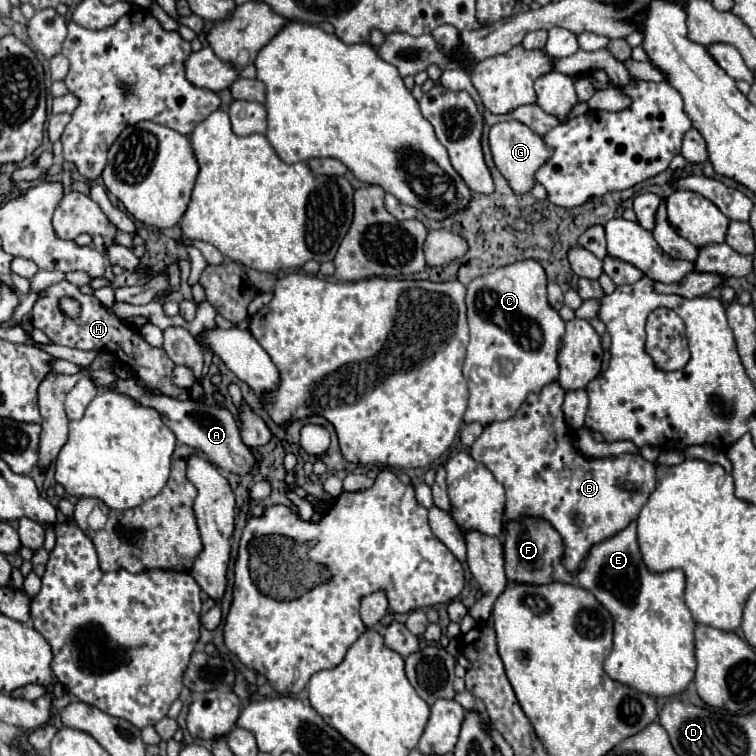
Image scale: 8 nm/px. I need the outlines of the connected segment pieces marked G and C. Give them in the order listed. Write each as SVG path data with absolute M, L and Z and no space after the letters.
M507 120L507 122L499 122L499 124L491 126L489 148L491 148L497 170L507 178L509 186L517 194L525 194L531 190L531 186L535 184L537 168L541 164L545 164L545 160L551 156L551 150L543 144L543 138L537 136L531 128L527 128L525 124L521 124L517 120Z
M523 260L511 266L497 268L495 272L475 278L467 286L467 320L471 330L471 340L462 372L468 380L469 406L465 412L465 422L479 422L483 426L511 418L531 392L541 392L547 384L557 380L557 352L561 348L561 336L565 332L565 322L547 302L547 276L537 260Z

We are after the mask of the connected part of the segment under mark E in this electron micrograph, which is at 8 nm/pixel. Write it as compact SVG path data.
M635 522L615 536L591 546L579 566L577 582L589 590L613 616L613 650L605 658L605 672L643 694L675 696L681 694L695 676L693 628L695 620L685 606L683 570L653 574L639 552Z

